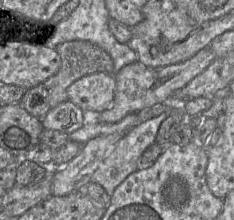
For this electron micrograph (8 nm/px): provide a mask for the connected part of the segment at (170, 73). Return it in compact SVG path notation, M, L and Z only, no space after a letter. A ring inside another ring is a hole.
M210 47L197 52L190 59L160 67L148 67L139 61L125 65L115 74L116 93L112 105L100 114L89 115L97 121L116 123L129 114L136 114L146 108L160 104L186 86L194 77L202 73L216 58Z

